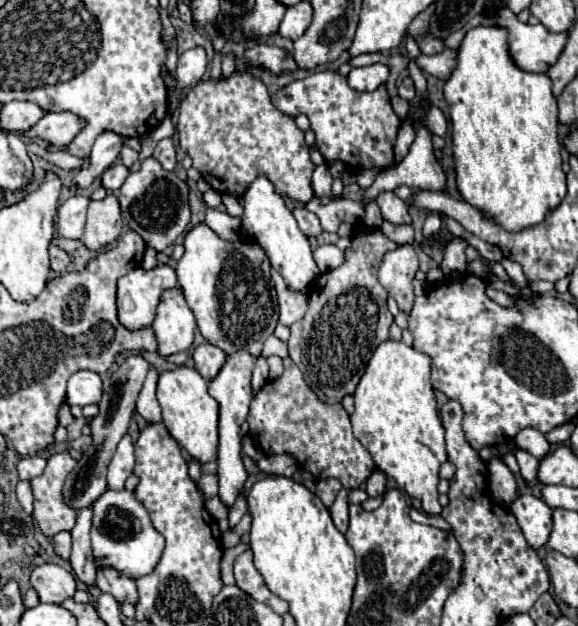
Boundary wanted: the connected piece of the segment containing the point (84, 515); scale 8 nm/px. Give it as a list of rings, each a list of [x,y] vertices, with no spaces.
[[[85,506],[77,512],[77,524],[71,530],[73,552],[69,558],[75,576],[87,586],[95,584],[95,562],[91,552],[91,520],[93,520],[91,506]]]

